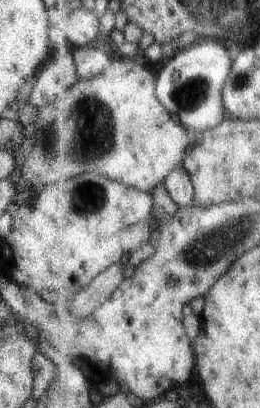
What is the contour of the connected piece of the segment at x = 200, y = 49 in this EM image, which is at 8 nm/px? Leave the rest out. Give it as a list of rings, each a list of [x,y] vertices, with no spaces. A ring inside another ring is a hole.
[[[201,38],[193,46],[172,55],[157,76],[159,100],[198,138],[225,120],[223,88],[231,76],[234,64],[225,44]]]

